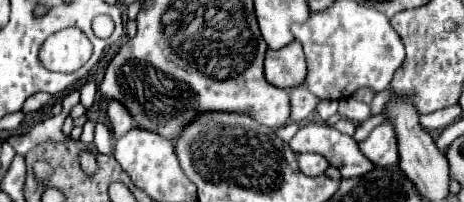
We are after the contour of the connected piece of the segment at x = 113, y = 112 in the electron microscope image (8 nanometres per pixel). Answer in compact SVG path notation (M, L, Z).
M111 102L107 108L107 118L109 118L109 126L111 126L111 134L113 140L119 140L125 132L129 132L133 128L133 118L129 116L129 112L119 104L119 102Z

